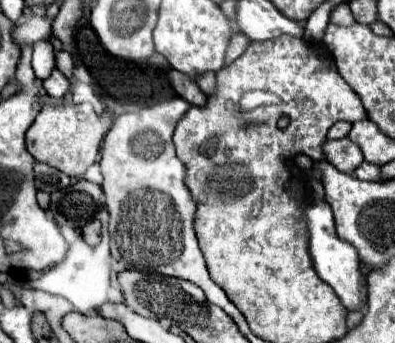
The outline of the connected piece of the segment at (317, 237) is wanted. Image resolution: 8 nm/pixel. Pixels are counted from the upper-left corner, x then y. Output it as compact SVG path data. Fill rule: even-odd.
M325 200L313 202L311 206L307 206L303 216L305 216L307 228L309 228L309 252L311 252L311 258L313 258L317 274L337 292L337 296L341 298L341 302L349 310L357 310L361 306L361 302L363 302L361 288L365 284L357 250L349 242L345 242L345 240L341 240L337 236L333 212L331 212L331 206Z

